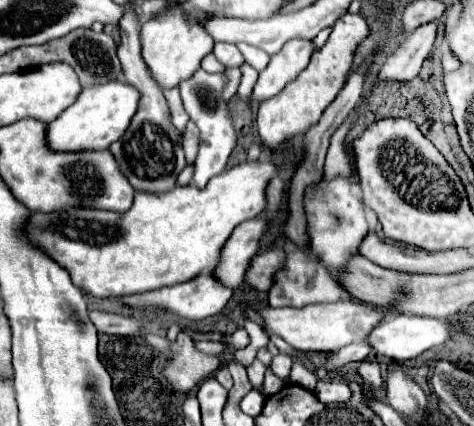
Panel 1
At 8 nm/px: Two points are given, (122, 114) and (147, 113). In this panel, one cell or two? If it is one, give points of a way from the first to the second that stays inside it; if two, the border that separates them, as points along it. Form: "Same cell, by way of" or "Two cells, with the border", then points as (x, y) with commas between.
Two cells, with the border (109, 149), (112, 143), (115, 143), (124, 136), (139, 107), (141, 93), (136, 87), (126, 81)

